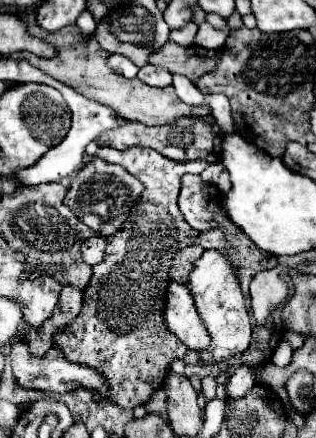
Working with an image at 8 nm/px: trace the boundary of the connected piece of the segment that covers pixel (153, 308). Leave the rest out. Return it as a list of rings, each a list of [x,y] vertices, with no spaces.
[[[104,147],[97,157],[125,167],[145,185],[145,193],[141,193],[137,205],[133,205],[133,213],[123,229],[107,237],[105,257],[93,267],[93,277],[85,287],[81,313],[65,329],[55,333],[53,341],[61,345],[69,361],[89,365],[105,375],[113,403],[133,409],[147,403],[147,399],[163,387],[171,363],[183,359],[189,351],[187,345],[167,329],[163,319],[173,255],[187,245],[227,249],[229,241],[221,229],[205,233],[189,229],[177,207],[181,175],[201,173],[209,163],[189,161],[177,165],[147,147],[129,147],[125,151]]]

